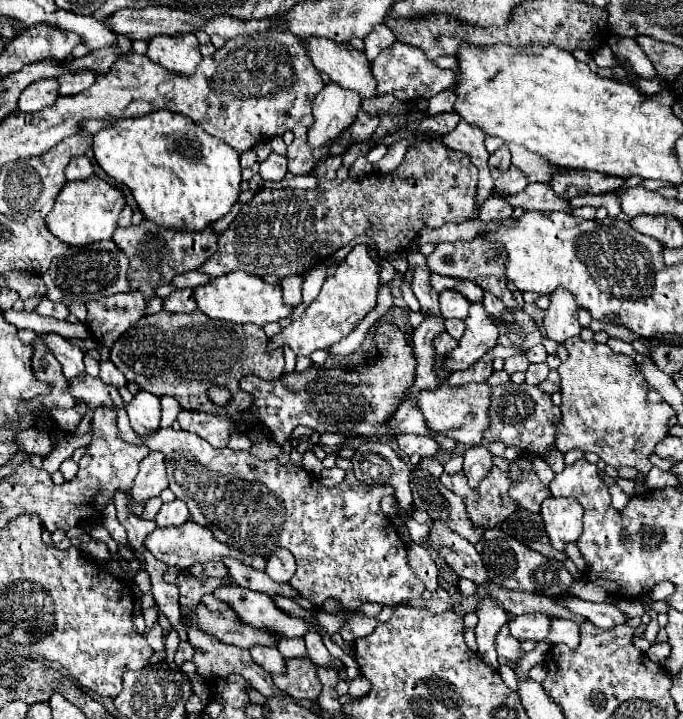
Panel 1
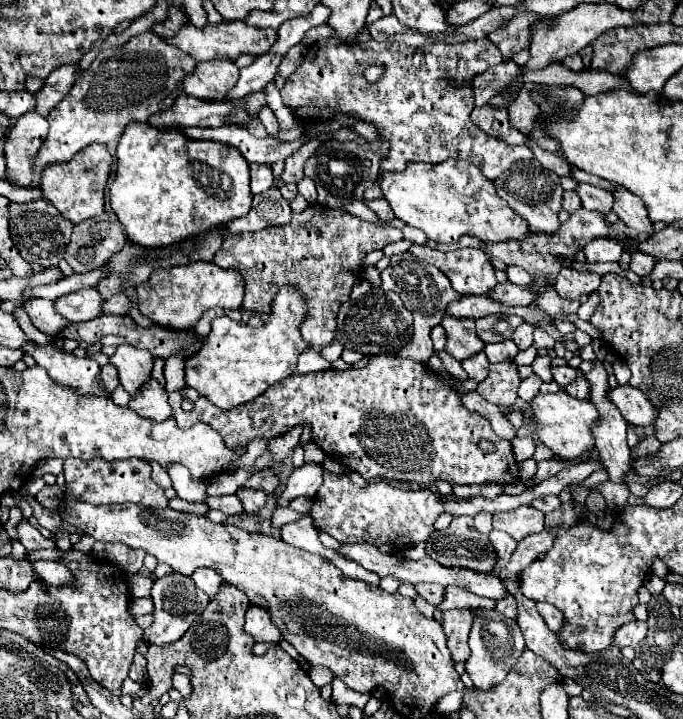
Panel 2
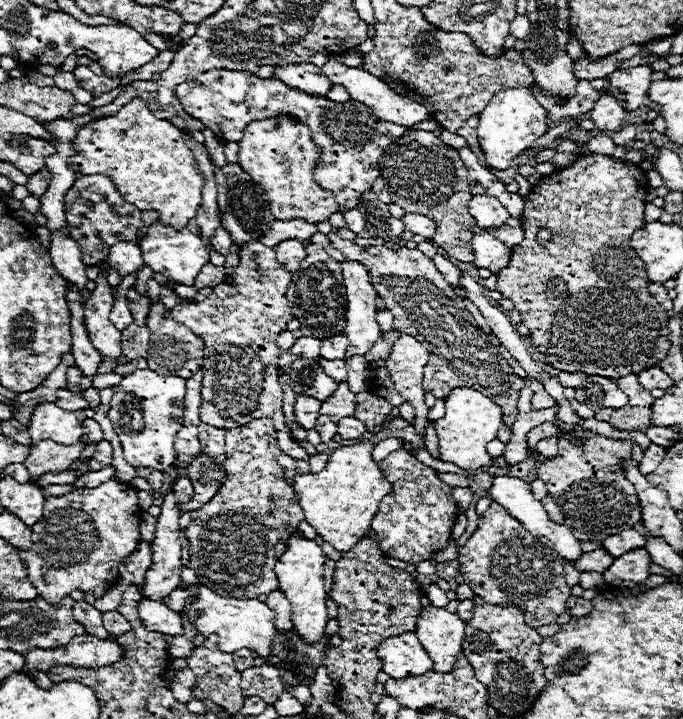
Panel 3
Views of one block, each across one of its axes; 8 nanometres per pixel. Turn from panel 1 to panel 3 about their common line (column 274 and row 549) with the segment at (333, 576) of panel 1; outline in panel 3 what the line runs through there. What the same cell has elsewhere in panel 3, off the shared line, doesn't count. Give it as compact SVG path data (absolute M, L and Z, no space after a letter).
M496 502L478 518L478 528L468 544L458 550L458 560L464 582L476 596L484 602L518 606L528 626L554 624L570 598L570 586L564 580L564 560L542 546Z

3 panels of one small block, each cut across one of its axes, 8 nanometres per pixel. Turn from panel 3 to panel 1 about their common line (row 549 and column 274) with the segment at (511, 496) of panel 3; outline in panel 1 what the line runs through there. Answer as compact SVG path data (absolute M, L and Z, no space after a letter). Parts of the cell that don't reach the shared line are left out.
M278 546L274 552L270 552L266 556L266 570L264 572L272 580L276 580L276 582L288 582L290 576L294 574L294 570L296 570L294 558L292 558L292 554L286 548Z

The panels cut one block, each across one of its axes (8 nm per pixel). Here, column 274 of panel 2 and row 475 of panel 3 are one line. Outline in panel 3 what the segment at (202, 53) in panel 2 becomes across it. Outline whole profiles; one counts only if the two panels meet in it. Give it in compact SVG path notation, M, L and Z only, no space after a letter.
M38 442L30 448L30 458L24 462L30 478L40 478L46 472L68 470L82 454L84 444L76 442L74 446L58 446L58 442Z

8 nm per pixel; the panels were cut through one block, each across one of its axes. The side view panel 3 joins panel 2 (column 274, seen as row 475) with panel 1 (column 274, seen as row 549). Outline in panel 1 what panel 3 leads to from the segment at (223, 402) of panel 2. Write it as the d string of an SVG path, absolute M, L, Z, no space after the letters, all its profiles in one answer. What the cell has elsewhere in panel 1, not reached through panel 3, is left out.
M358 244L352 252L338 264L334 276L326 278L318 298L304 310L300 318L296 318L290 326L282 328L280 334L268 340L268 350L292 348L296 356L310 356L314 350L328 350L332 344L346 338L360 320L376 306L378 294L378 264L368 256L368 246Z

